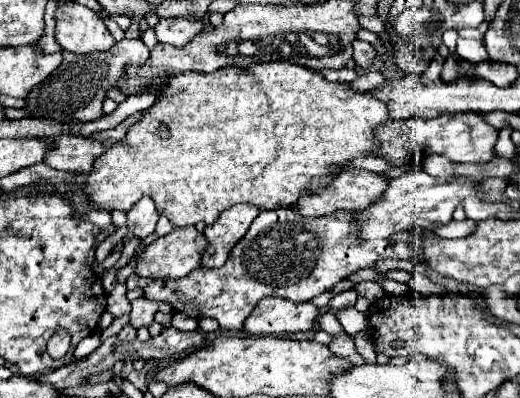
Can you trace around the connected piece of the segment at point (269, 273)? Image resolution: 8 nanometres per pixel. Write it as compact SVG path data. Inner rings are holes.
M280 207L262 211L252 221L248 233L236 243L222 267L198 267L182 279L154 279L144 289L144 297L170 303L174 311L182 311L194 319L212 317L222 329L238 331L260 299L282 297L294 303L308 301L378 259L412 259L414 243L416 239L410 231L380 241L360 241L352 211L308 219L290 207Z

